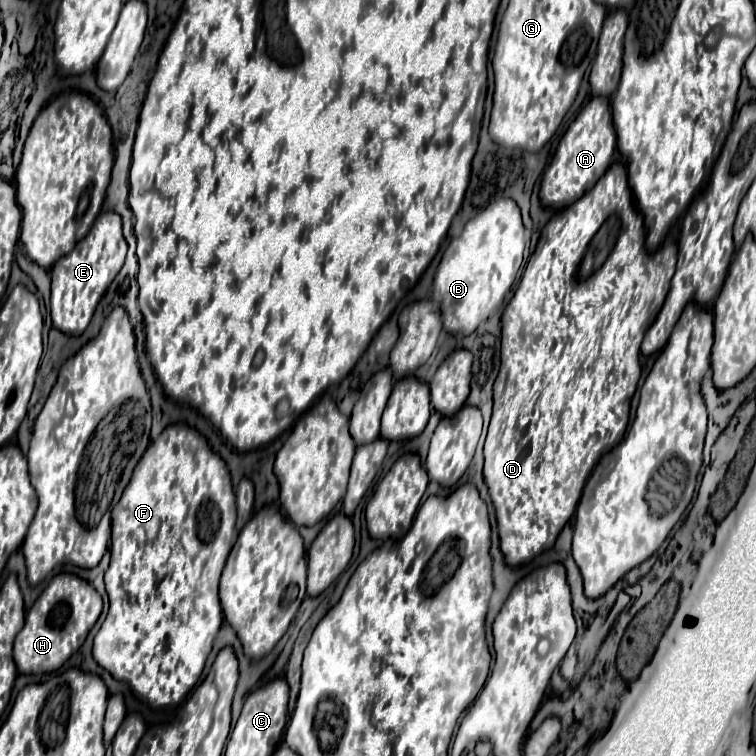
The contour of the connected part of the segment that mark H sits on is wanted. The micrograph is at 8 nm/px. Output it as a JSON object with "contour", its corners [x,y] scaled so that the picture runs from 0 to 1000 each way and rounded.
{"contour":[[[75,759],[36,810],[36,823],[20,844],[17,873],[28,892],[54,892],[81,884],[89,870],[107,857],[118,833],[136,807],[134,788],[110,765],[99,759]]]}

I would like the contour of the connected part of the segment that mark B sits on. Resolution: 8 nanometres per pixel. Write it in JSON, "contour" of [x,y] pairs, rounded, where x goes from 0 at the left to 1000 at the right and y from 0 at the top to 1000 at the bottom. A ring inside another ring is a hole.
{"contour":[[[676,262],[649,267],[615,296],[610,312],[594,320],[573,370],[570,394],[581,399],[591,439],[620,442],[663,405],[692,349],[692,328],[694,299],[687,272]]]}

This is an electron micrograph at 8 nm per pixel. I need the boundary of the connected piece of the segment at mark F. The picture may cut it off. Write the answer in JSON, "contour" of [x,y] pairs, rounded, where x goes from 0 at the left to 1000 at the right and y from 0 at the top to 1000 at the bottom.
{"contour":[[[237,558],[237,561],[224,561],[200,587],[197,595],[192,595],[187,611],[181,614],[181,622],[176,622],[173,635],[168,640],[168,646],[163,648],[160,661],[155,664],[155,669],[147,675],[147,696],[152,693],[152,714],[147,709],[147,746],[139,757],[139,778],[144,786],[144,810],[142,817],[136,823],[136,828],[131,831],[126,849],[123,849],[123,870],[149,892],[152,899],[163,899],[168,905],[173,905],[173,910],[179,910],[179,915],[184,921],[189,921],[194,929],[200,929],[202,934],[224,934],[224,931],[237,931],[247,915],[261,905],[271,873],[279,862],[282,847],[287,841],[287,833],[295,823],[295,810],[292,810],[292,799],[287,791],[287,775],[290,775],[290,762],[292,754],[298,749],[300,733],[311,717],[311,653],[308,653],[308,643],[306,643],[306,632],[300,624],[298,611],[292,608],[292,603],[287,598],[282,598],[274,587],[274,582],[253,563]]]}

